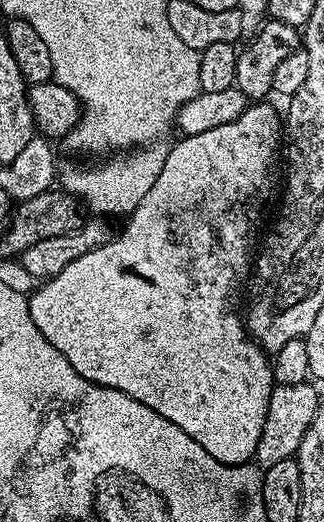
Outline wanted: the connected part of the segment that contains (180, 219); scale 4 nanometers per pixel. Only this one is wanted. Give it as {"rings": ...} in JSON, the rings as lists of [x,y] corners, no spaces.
{"rings":[[[259,100],[254,104],[248,105],[245,112],[241,112],[241,116],[237,116],[237,120],[229,120],[229,124],[221,124],[217,128],[209,128],[209,132],[197,132],[180,137],[180,142],[172,148],[166,155],[162,155],[159,167],[161,172],[157,176],[157,181],[154,182],[153,188],[149,188],[149,192],[143,194],[141,204],[137,204],[137,208],[126,219],[127,227],[123,231],[116,233],[111,241],[105,243],[104,246],[93,248],[86,252],[83,256],[78,257],[62,268],[61,272],[46,279],[42,283],[43,286],[35,295],[30,295],[29,309],[31,311],[31,319],[33,324],[37,324],[37,328],[45,340],[49,340],[49,344],[53,344],[53,348],[57,348],[57,352],[61,352],[61,356],[65,356],[65,360],[69,360],[69,364],[73,364],[73,368],[77,368],[77,372],[81,372],[81,376],[85,376],[90,382],[95,382],[98,386],[108,386],[117,392],[125,392],[125,396],[133,396],[133,400],[141,400],[141,404],[145,404],[149,408],[153,408],[153,412],[161,412],[161,416],[165,416],[165,420],[173,420],[173,424],[177,424],[177,428],[181,428],[181,432],[189,432],[189,436],[193,436],[193,440],[197,440],[197,444],[201,444],[201,448],[205,448],[205,452],[209,452],[209,456],[213,456],[219,462],[228,464],[247,464],[254,459],[255,449],[257,448],[257,440],[261,440],[261,428],[265,424],[265,416],[269,412],[269,396],[271,390],[275,387],[276,380],[273,373],[272,363],[269,361],[268,355],[265,353],[262,346],[247,333],[247,328],[244,319],[235,311],[235,305],[240,305],[241,294],[239,298],[239,289],[244,289],[245,283],[248,281],[249,275],[253,270],[253,250],[251,254],[251,245],[255,242],[255,233],[259,230],[259,221],[263,218],[263,209],[267,206],[267,201],[271,198],[271,185],[275,182],[275,165],[280,165],[281,162],[281,114],[270,106],[270,101]]]}

